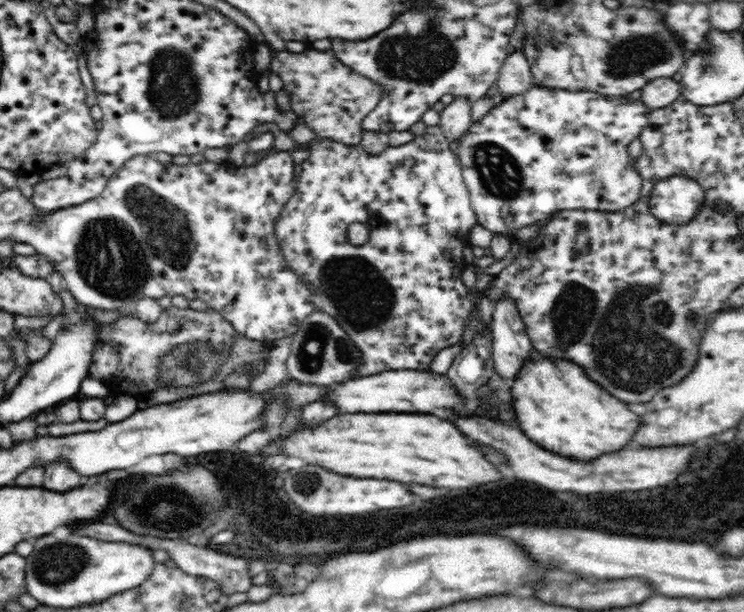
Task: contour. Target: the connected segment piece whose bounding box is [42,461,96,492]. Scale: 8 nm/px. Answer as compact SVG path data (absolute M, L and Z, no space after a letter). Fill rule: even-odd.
M54 461L50 463L44 472L42 487L48 490L64 492L74 487L83 487L81 484L94 482L93 477L85 479L78 471L74 471L66 461Z

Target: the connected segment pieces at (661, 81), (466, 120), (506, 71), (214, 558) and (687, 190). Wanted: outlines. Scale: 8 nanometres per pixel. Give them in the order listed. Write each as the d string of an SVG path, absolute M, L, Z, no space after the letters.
M660 77L646 83L640 101L650 110L662 109L681 96L680 82L672 77Z
M457 96L439 114L439 126L450 144L460 142L460 138L468 132L472 123L470 108L472 108L472 102L466 97Z
M523 48L510 53L501 64L497 78L498 92L502 98L525 93L533 84L530 63Z
M122 530L122 542L128 542L128 544L138 542L140 546L146 544L150 550L156 550L156 548L166 550L169 554L169 558L184 570L186 574L202 576L214 580L218 587L222 589L222 592L226 593L228 596L235 592L247 592L247 590L250 590L250 587L253 585L252 577L248 573L248 560L243 557L234 557L219 553L213 549L206 548L206 546L200 547L199 545L190 544L182 539L162 540L162 538L156 538L156 540L152 540L152 538L148 538L148 536L132 534L130 530L128 530L128 532Z
M671 176L654 184L648 205L660 222L677 226L690 222L701 206L705 193L698 182L683 176Z

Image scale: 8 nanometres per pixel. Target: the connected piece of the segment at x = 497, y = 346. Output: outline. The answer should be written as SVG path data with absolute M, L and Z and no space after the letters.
M512 297L498 299L494 308L490 326L494 368L512 380L522 362L532 356L533 346Z

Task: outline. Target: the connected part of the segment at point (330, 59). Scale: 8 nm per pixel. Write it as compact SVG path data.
M310 46L298 54L272 50L270 70L280 76L284 88L288 90L292 111L297 117L304 117L318 138L341 142L345 146L361 144L364 132L362 120L381 101L385 91L381 84L354 72L330 50L322 52L312 50Z

